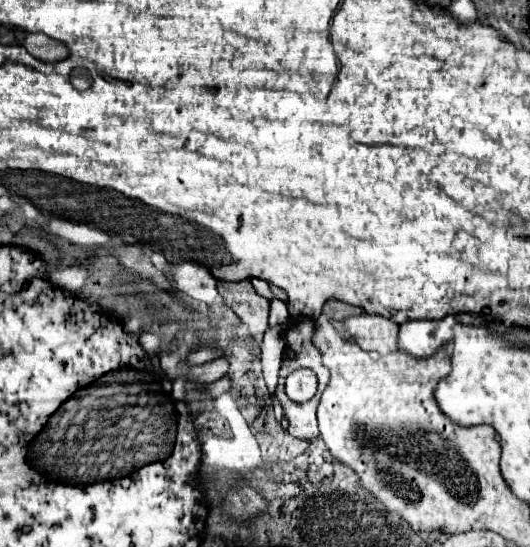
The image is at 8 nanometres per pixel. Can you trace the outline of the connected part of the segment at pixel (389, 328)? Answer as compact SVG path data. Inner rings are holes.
M363 313L343 321L343 327L355 337L355 342L364 351L375 351L381 355L397 351L399 325L395 321Z

